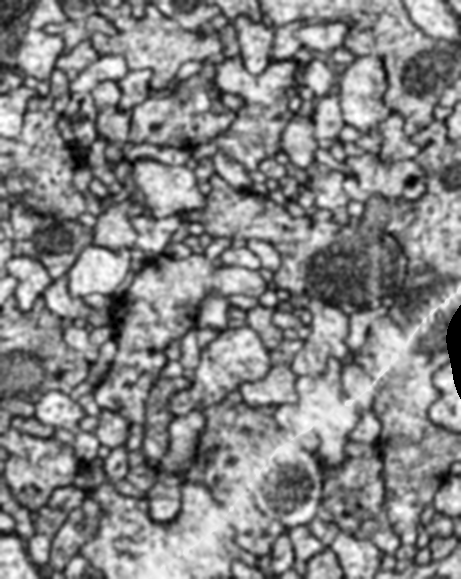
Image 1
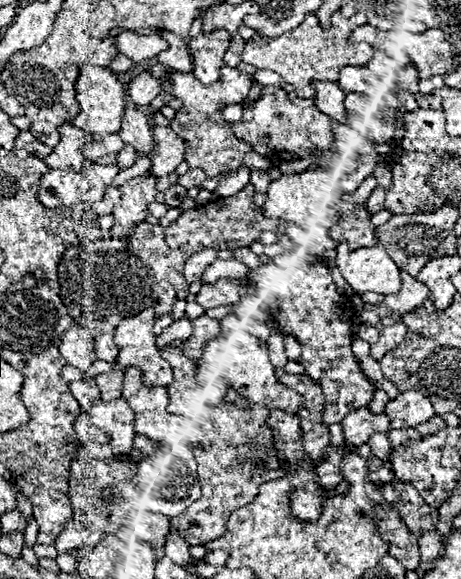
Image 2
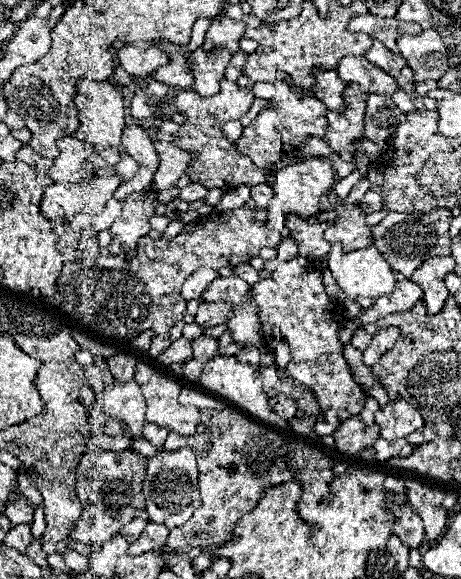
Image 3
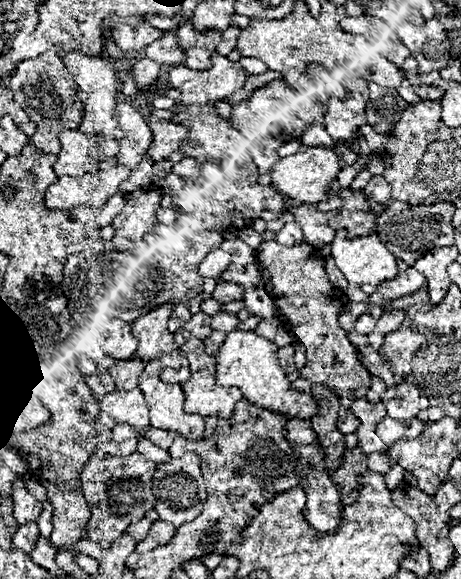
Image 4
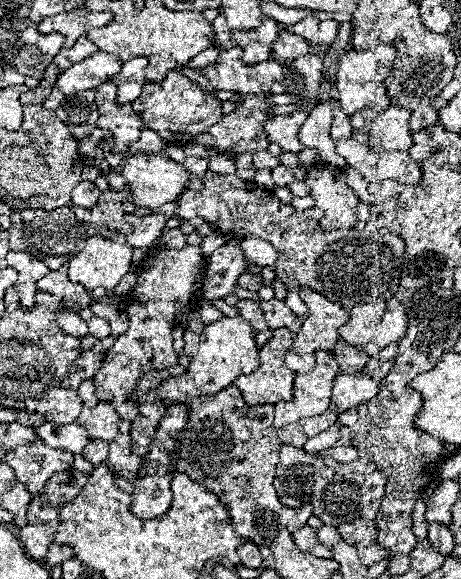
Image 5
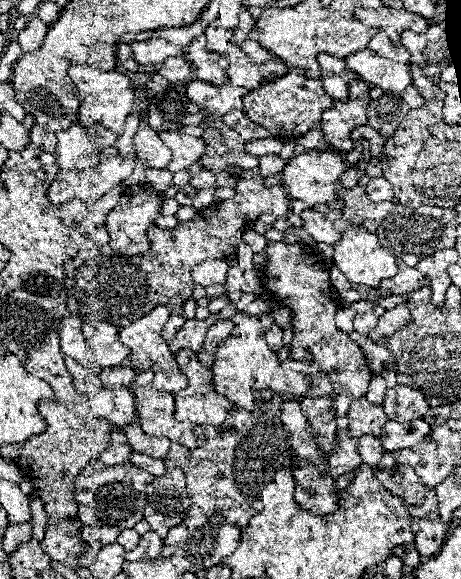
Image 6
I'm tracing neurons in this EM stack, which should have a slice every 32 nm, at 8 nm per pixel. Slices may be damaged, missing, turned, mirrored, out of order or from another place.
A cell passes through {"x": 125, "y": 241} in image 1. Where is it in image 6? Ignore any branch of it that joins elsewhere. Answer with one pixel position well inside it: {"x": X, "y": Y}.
{"x": 358, "y": 209}

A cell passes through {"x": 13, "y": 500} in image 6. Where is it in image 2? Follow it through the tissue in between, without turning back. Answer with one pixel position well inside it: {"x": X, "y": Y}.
{"x": 13, "y": 522}

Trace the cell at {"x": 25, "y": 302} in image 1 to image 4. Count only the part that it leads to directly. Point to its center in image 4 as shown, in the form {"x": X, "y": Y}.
{"x": 434, "y": 265}

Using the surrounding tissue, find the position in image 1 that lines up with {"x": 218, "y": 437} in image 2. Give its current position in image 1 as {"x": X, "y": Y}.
{"x": 249, "y": 439}

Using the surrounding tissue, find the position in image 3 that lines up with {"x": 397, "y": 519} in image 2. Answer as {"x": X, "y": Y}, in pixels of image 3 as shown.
{"x": 400, "y": 496}

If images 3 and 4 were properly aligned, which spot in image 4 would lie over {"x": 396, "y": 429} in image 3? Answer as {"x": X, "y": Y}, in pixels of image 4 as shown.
{"x": 402, "y": 410}

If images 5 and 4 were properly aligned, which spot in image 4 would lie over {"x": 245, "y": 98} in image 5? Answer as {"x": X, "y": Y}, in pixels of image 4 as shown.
{"x": 208, "y": 104}

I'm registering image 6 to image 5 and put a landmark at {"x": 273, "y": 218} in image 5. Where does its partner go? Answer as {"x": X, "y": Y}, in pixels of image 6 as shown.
{"x": 193, "y": 239}

